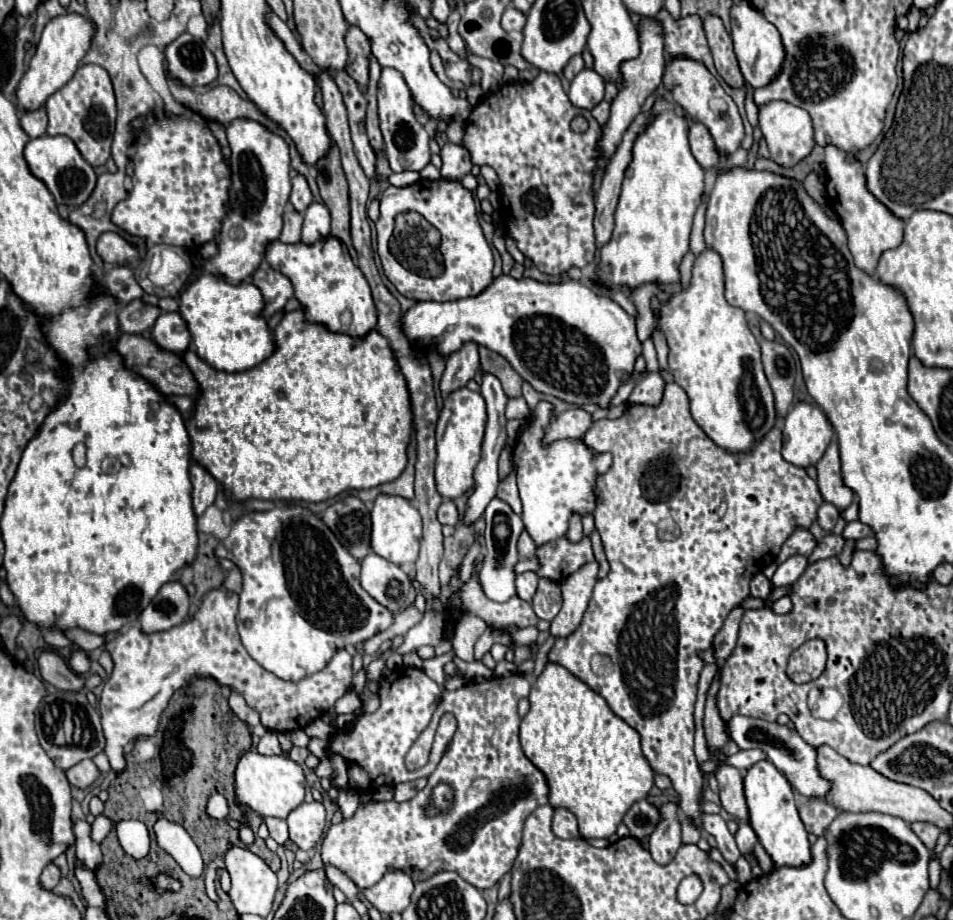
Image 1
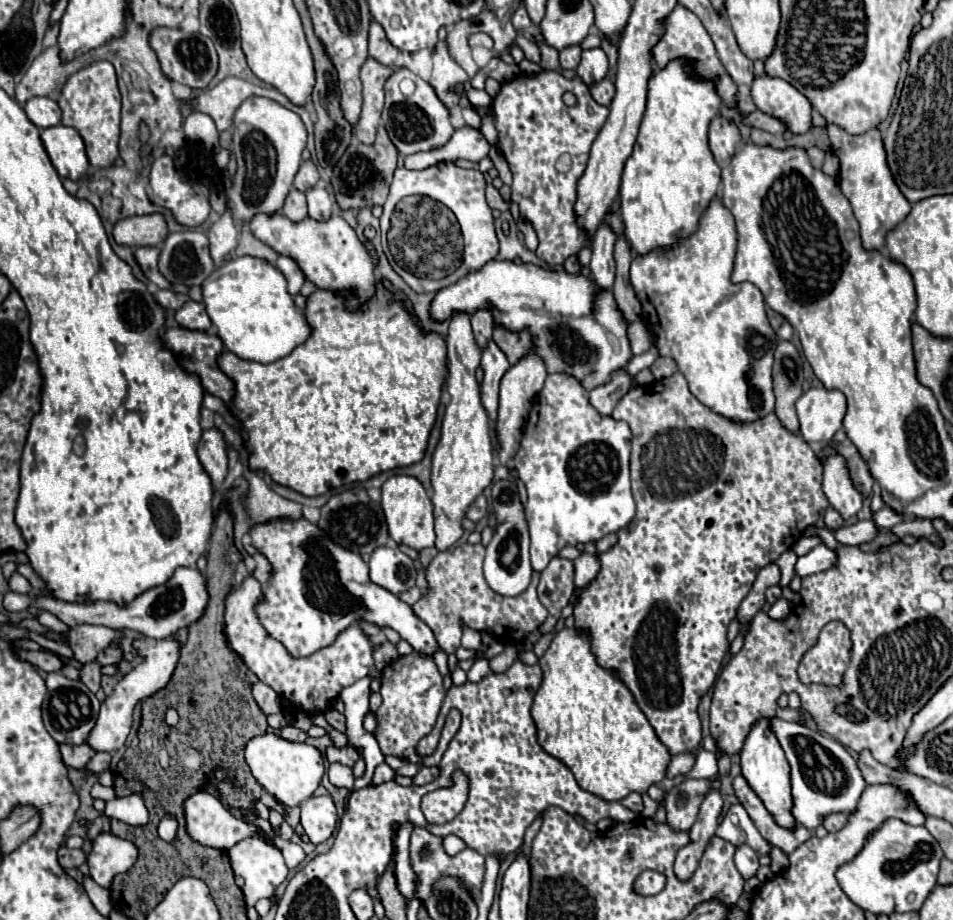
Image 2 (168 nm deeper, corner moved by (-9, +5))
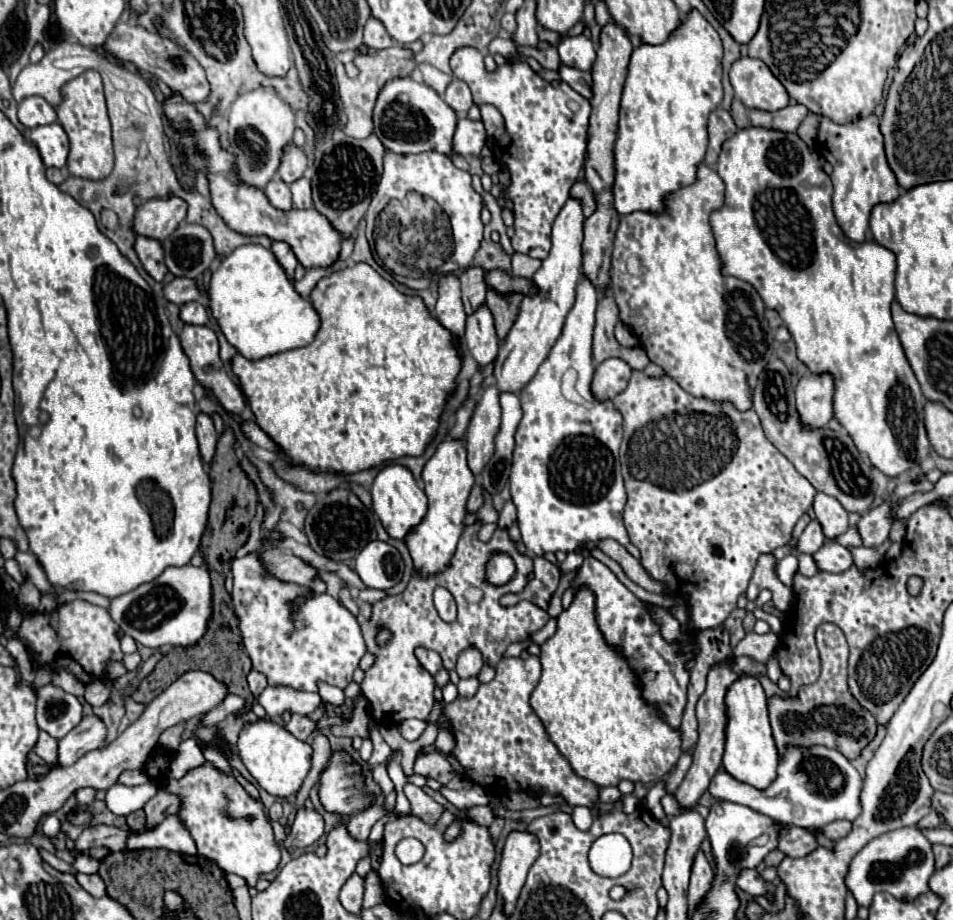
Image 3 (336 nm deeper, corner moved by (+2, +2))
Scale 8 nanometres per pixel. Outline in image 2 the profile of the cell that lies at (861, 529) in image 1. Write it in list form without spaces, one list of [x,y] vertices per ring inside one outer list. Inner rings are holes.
[[[882,508],[882,510],[874,512],[872,520],[874,520],[874,522],[880,526],[880,528],[890,530],[892,526],[900,524],[900,522],[904,520],[904,516],[902,516],[902,514],[898,514],[898,512],[896,512],[896,510],[892,510],[892,508]]]

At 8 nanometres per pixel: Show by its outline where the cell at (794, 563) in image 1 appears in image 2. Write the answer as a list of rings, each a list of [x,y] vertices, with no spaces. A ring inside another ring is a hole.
[[[820,544],[812,552],[808,552],[806,556],[798,558],[796,574],[804,578],[808,574],[816,574],[816,572],[822,572],[822,570],[828,570],[832,566],[836,566],[836,550]]]

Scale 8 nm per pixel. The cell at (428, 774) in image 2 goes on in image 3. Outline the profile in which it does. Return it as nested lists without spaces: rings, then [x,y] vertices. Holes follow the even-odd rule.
[[[429,753],[425,757],[419,757],[415,761],[415,773],[423,775],[423,777],[429,777],[429,779],[435,779],[443,785],[455,777],[455,771],[453,771],[451,763],[439,753]]]

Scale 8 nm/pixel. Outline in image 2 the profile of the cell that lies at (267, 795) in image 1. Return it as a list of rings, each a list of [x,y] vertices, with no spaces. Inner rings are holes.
[[[274,732],[256,736],[246,744],[246,762],[262,788],[286,806],[298,806],[310,798],[324,776],[322,754],[318,748],[304,742],[288,742]]]

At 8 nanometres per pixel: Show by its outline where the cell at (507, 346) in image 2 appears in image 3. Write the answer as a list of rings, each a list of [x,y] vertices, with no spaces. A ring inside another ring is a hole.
[[[487,289],[487,307],[495,319],[495,329],[497,337],[503,341],[513,327],[517,315],[519,315],[519,305],[523,301],[523,295],[499,295],[493,289]]]

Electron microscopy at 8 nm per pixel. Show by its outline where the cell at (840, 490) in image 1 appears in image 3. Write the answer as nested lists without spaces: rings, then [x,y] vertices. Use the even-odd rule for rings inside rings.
[[[819,491],[815,495],[813,509],[815,509],[817,521],[821,523],[823,533],[825,533],[827,539],[835,539],[837,535],[841,535],[841,533],[845,533],[849,529],[849,523],[847,523],[849,515],[835,497],[829,497],[829,495]]]

